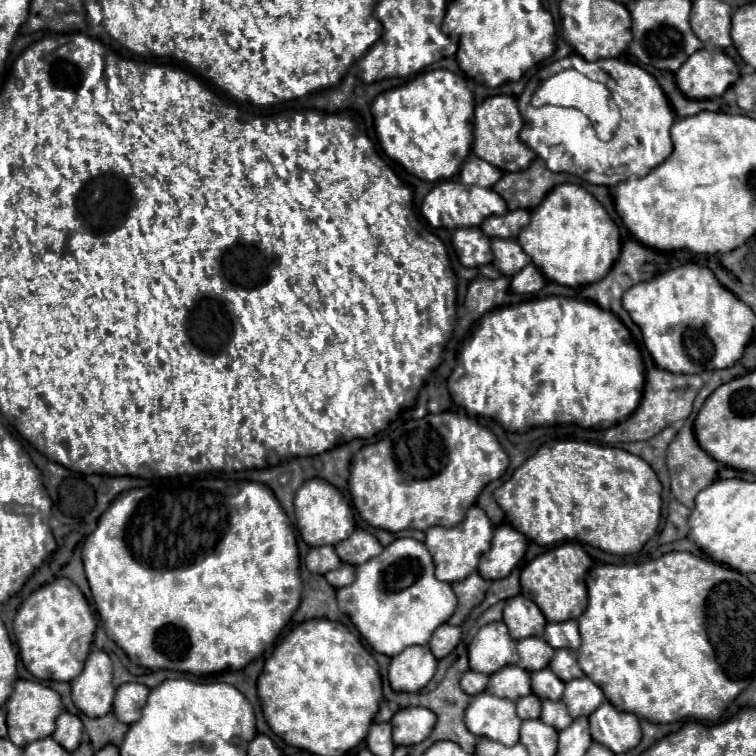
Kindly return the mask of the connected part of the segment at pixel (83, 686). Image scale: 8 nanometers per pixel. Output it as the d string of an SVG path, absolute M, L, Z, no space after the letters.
M92 651L84 671L72 681L72 701L88 717L104 717L114 703L112 661L106 651Z

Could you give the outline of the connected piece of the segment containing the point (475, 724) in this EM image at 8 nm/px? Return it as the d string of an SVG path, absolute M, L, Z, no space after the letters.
M482 691L472 697L466 709L466 727L476 737L488 737L502 745L518 741L522 719L516 715L516 703Z

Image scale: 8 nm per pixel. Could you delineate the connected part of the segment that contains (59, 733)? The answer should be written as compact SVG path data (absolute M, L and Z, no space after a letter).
M62 711L60 717L56 719L56 731L52 733L52 737L56 737L56 741L60 741L60 745L64 745L64 749L74 751L80 745L82 735L84 735L82 721L76 715Z

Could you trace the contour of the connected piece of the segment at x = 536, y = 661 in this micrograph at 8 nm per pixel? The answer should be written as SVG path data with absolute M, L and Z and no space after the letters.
M526 637L518 641L518 665L526 671L544 669L548 661L554 657L554 649L542 637Z

